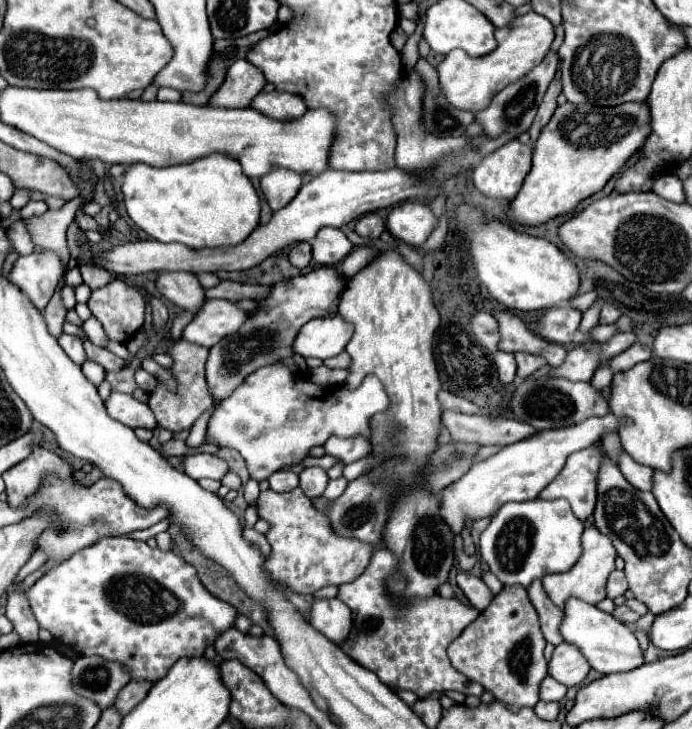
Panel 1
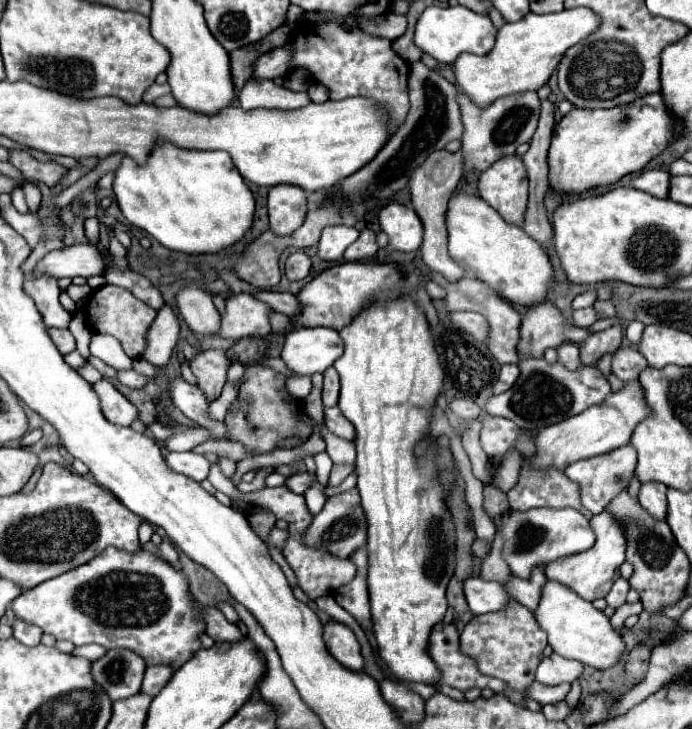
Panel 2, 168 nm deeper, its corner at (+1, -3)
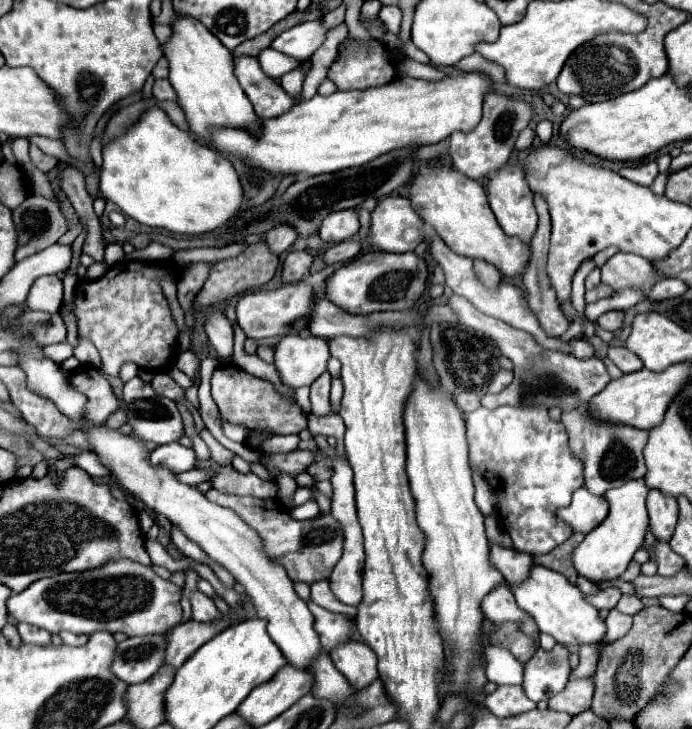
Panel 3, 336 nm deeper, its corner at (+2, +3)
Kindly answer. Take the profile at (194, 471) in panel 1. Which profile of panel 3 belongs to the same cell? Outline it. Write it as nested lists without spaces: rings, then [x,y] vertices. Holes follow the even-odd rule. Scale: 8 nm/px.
[[[171,442],[165,446],[157,446],[149,452],[149,462],[153,466],[165,466],[171,472],[187,472],[195,468],[195,452],[193,448],[185,448],[179,442]]]

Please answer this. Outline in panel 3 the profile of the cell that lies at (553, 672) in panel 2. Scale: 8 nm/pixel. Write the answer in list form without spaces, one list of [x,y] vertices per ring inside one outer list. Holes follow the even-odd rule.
[[[561,644],[553,650],[545,652],[539,648],[533,658],[525,662],[525,676],[523,676],[523,692],[533,702],[549,700],[551,696],[559,694],[571,674],[569,666],[569,652]]]

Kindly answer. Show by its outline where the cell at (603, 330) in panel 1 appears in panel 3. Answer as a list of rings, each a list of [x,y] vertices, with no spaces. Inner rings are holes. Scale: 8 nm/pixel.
[[[535,196],[535,208],[537,208],[537,214],[539,214],[539,228],[531,240],[531,256],[529,256],[529,262],[523,270],[523,286],[527,290],[527,298],[529,298],[529,306],[531,310],[535,312],[535,316],[539,318],[543,330],[549,334],[549,336],[563,336],[569,328],[569,322],[567,318],[563,316],[561,312],[561,306],[555,298],[555,292],[553,292],[553,286],[549,284],[549,276],[547,276],[547,250],[549,250],[549,236],[551,236],[551,220],[549,220],[549,210],[547,210],[547,204],[545,200],[541,200],[541,196]]]

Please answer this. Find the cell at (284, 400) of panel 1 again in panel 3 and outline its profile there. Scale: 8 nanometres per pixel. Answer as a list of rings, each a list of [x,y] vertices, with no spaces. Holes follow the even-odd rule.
[[[133,378],[125,384],[121,410],[127,414],[127,424],[133,428],[133,436],[137,436],[141,442],[153,442],[153,444],[161,446],[161,444],[177,442],[183,436],[181,414],[179,414],[175,402],[155,394],[151,384],[143,382],[141,378]]]

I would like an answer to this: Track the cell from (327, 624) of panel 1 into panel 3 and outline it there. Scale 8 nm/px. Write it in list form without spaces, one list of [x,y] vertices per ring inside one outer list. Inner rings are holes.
[[[347,642],[331,652],[331,660],[335,668],[353,684],[355,690],[367,688],[373,680],[377,680],[377,656],[363,642]]]

